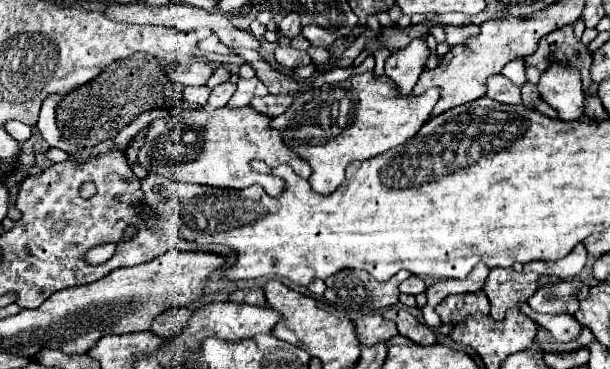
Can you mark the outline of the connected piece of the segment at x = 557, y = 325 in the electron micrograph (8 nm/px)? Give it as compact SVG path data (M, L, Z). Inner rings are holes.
M522 307L522 311L530 315L532 321L548 329L558 341L572 341L582 329L582 325L578 325L578 321L572 315L544 315L544 313L530 311L530 307Z

